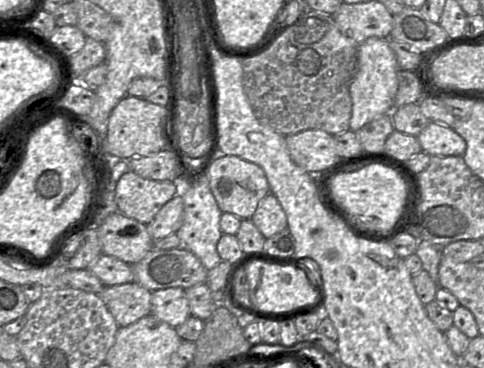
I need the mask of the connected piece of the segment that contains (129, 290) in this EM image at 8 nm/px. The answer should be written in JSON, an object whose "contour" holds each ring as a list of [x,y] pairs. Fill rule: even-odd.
{"contour":[[[136,282],[104,286],[98,295],[119,327],[127,327],[152,312],[152,292]]]}

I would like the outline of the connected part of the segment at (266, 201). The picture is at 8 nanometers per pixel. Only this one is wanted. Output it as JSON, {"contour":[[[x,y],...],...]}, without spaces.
{"contour":[[[272,193],[259,202],[251,221],[266,239],[287,228],[286,214]]]}

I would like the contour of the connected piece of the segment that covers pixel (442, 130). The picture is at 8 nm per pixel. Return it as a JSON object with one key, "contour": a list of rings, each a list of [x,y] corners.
{"contour":[[[430,122],[417,136],[422,152],[430,156],[463,156],[465,140],[449,126]]]}

